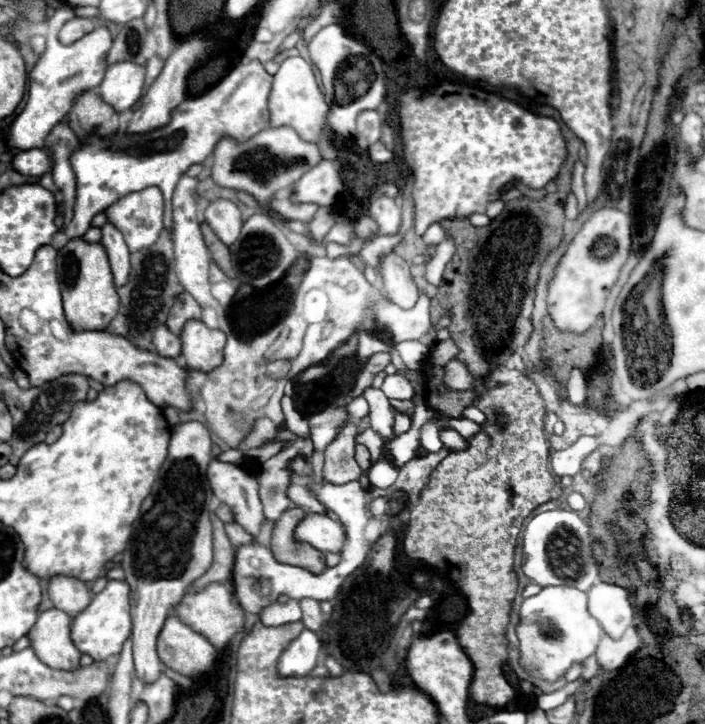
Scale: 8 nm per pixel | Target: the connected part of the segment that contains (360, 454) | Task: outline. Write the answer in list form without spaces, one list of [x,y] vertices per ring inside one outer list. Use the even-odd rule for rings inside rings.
[[[355,444],[355,460],[361,466],[363,472],[367,472],[371,468],[371,460],[369,460],[369,450],[363,444]]]

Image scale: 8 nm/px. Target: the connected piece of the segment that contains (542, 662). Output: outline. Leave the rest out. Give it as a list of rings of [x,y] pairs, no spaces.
[[[549,586],[539,594],[525,598],[519,610],[519,652],[521,666],[529,676],[555,682],[573,664],[583,664],[595,654],[603,636],[599,622],[587,610],[587,594],[573,586]]]

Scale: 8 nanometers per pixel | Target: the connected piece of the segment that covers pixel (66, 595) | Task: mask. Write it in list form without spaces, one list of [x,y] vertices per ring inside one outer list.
[[[61,574],[49,580],[49,598],[53,600],[55,608],[67,612],[69,616],[79,614],[79,610],[85,610],[91,602],[91,594],[79,578]]]

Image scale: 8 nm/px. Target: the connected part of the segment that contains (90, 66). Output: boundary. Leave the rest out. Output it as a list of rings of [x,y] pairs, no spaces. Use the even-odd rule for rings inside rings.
[[[101,26],[95,28],[91,34],[83,36],[81,40],[65,46],[57,40],[57,36],[47,38],[45,54],[39,56],[33,70],[29,72],[29,94],[25,108],[15,116],[15,120],[3,128],[3,138],[9,148],[15,150],[31,150],[31,148],[43,148],[45,138],[51,132],[55,124],[59,124],[67,110],[71,110],[75,98],[83,90],[93,90],[103,80],[105,68],[107,68],[107,52],[111,48],[111,32]]]

